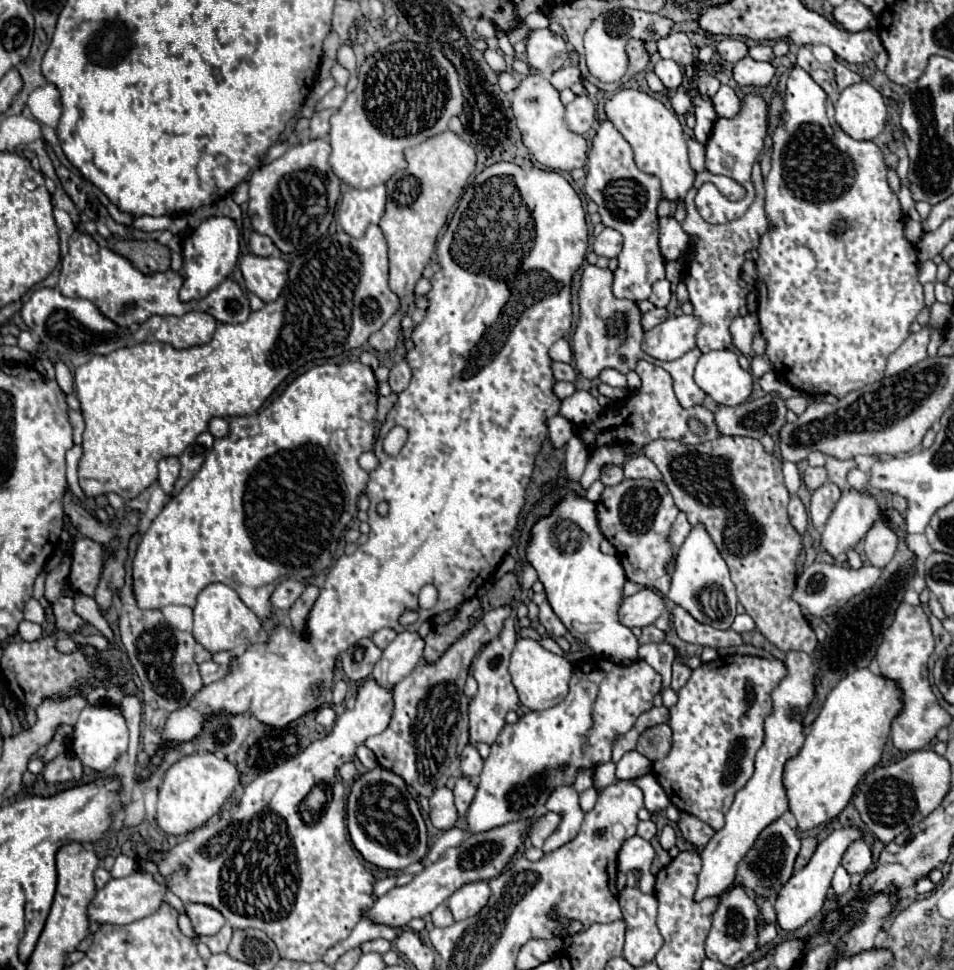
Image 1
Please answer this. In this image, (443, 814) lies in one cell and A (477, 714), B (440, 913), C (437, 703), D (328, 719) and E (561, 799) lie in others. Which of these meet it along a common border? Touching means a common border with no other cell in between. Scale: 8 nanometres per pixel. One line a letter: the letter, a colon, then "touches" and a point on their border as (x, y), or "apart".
A: apart
B: apart
C: touches (436, 789)
D: apart
E: apart

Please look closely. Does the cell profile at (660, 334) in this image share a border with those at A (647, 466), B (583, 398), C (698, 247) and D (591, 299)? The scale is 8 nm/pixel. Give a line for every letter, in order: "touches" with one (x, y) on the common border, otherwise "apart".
A: apart
B: apart
C: touches (697, 329)
D: touches (644, 351)

